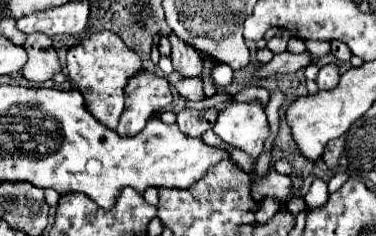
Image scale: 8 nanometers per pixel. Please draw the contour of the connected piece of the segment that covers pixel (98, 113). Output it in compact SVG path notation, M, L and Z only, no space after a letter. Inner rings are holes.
M95 32L67 52L67 72L73 80L73 86L85 96L87 110L103 122L107 128L115 130L119 116L125 108L125 86L139 70L145 70L139 54L131 52L119 36L113 32Z

